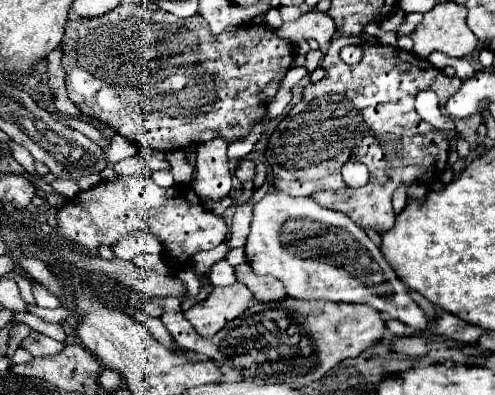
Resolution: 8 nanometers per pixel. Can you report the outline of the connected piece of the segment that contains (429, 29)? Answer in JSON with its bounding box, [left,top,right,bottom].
[411,3,477,59]

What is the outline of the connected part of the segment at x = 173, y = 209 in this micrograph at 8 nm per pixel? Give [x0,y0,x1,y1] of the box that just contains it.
[59,177,227,264]

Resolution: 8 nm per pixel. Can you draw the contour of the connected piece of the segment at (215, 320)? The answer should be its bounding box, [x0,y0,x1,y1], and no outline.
[185,281,253,339]

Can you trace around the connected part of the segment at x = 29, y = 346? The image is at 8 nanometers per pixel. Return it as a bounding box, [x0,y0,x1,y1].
[21,333,63,357]

